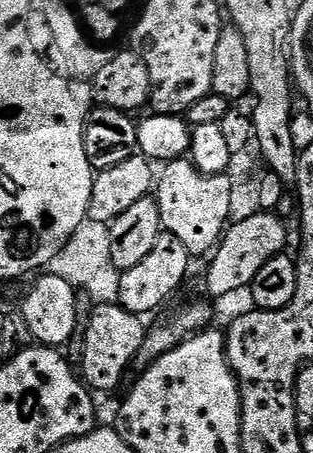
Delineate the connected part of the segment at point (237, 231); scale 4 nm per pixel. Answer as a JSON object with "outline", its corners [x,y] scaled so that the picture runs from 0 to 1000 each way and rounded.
{"outline":[[[882,470],[792,475],[770,492],[744,490],[719,508],[703,543],[674,565],[665,589],[665,642],[677,651],[741,651],[751,642],[802,636],[824,594],[850,585],[882,563],[911,561],[920,536],[920,510]]]}

